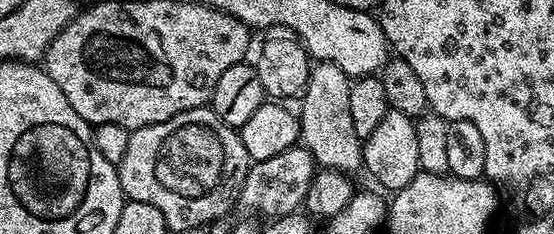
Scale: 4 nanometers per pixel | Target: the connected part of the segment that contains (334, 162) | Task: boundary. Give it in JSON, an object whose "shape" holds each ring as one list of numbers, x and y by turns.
{"shape":[[316,61,309,68,299,101,298,120,303,148,312,152,320,169,336,169,339,173,355,174,355,169,359,170,362,165,362,138,354,131,354,123,350,119,350,78,342,71,342,67,334,67,334,63,329,61]]}

